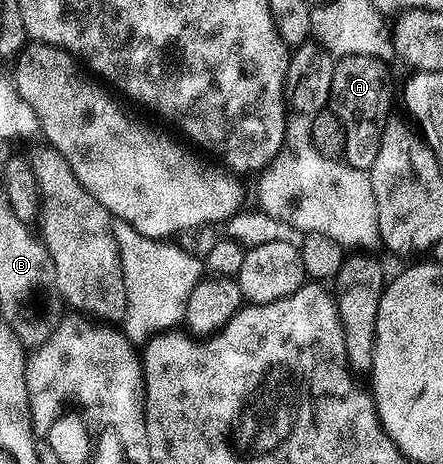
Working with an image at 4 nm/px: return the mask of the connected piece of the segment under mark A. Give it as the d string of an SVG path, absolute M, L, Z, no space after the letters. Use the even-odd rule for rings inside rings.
M347 55L336 62L333 69L333 85L331 86L331 101L329 110L341 121L345 129L345 149L342 158L353 169L361 169L370 172L373 161L377 161L377 152L381 149L381 137L387 124L392 118L391 111L391 71L384 60L377 57L365 57L364 55Z

